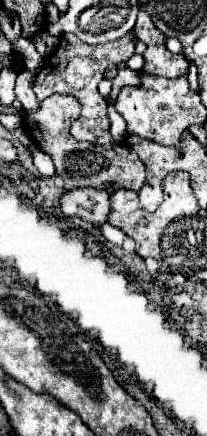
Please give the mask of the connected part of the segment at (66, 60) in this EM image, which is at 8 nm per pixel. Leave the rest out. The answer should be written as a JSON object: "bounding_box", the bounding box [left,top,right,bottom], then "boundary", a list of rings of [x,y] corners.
{"bounding_box":[33,35,135,145],"boundary":[[[61,35],[57,51],[45,59],[43,69],[37,73],[33,89],[37,93],[37,99],[43,101],[45,97],[51,97],[53,93],[61,95],[73,95],[81,103],[81,117],[73,123],[71,133],[79,141],[89,141],[89,143],[99,143],[99,145],[109,145],[113,143],[113,137],[109,133],[109,117],[107,117],[107,101],[99,95],[97,85],[103,79],[105,69],[115,67],[123,61],[127,61],[135,53],[133,47],[133,37],[125,35],[113,43],[105,45],[87,45],[79,41],[75,35]]]}

